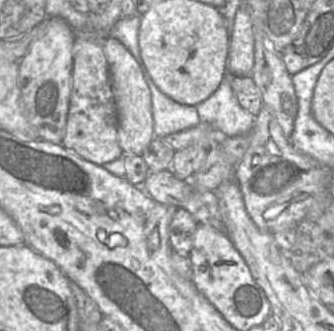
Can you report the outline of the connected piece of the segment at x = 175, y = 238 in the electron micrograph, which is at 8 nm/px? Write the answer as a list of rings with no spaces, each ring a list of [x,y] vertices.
[[[177,208],[168,228],[169,243],[172,250],[181,255],[189,255],[198,222],[184,208]]]

